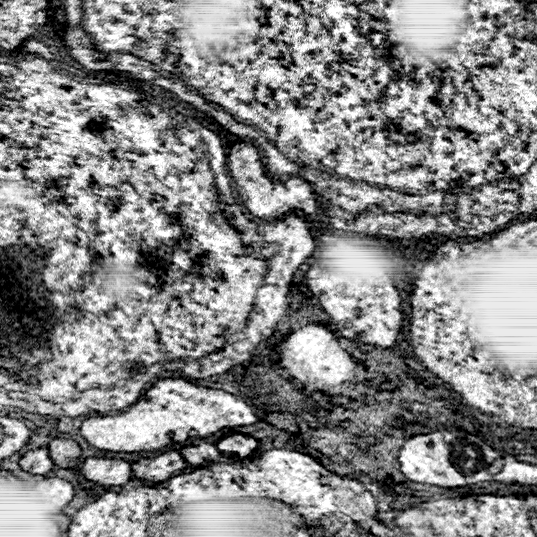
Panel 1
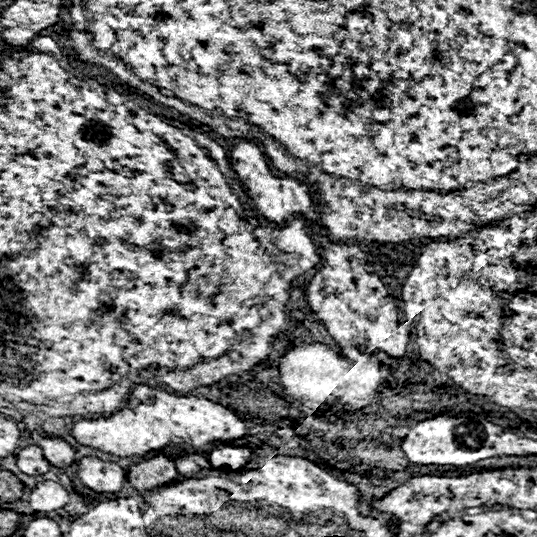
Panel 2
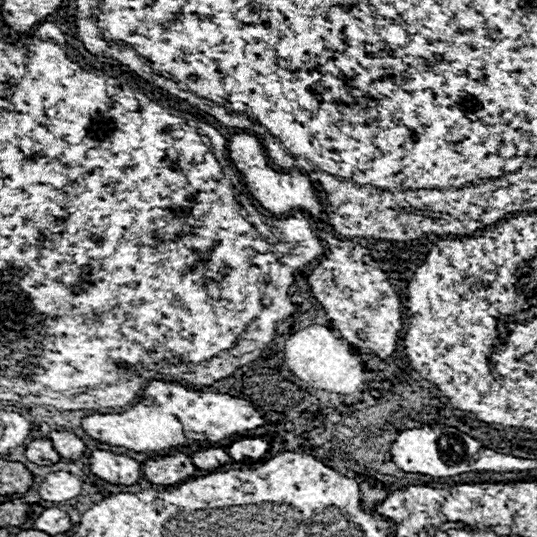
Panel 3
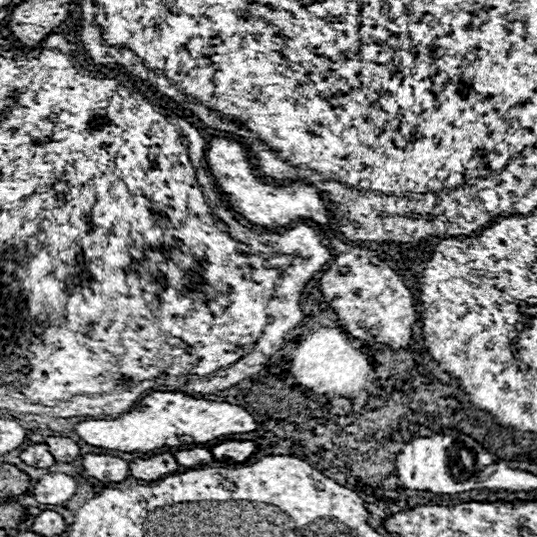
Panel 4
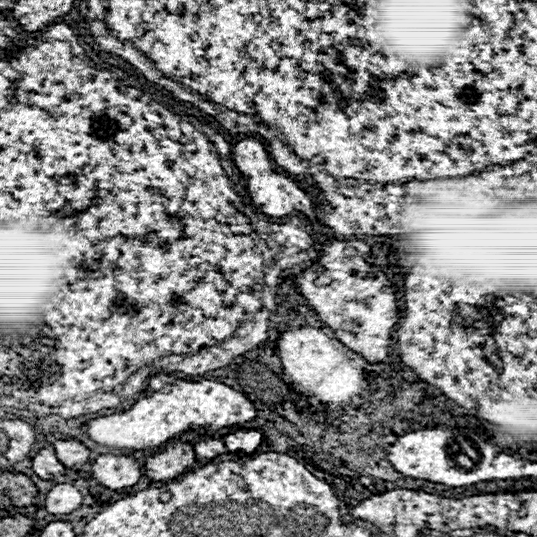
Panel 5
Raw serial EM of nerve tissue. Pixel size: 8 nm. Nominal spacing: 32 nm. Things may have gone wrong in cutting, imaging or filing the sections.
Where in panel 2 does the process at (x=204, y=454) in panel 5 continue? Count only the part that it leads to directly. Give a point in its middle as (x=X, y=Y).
(x=187, y=464)

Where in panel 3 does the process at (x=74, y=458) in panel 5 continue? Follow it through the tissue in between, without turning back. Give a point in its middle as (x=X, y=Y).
(x=70, y=446)

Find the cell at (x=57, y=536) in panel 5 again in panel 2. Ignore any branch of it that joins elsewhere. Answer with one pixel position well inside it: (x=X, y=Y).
(x=44, y=531)

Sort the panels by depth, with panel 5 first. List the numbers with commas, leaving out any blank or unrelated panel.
5, 2, 3, 4, 1

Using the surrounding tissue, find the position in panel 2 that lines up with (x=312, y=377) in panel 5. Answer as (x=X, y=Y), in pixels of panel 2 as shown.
(x=317, y=396)

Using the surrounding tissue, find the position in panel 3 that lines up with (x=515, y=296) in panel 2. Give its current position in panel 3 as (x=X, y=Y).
(x=508, y=316)

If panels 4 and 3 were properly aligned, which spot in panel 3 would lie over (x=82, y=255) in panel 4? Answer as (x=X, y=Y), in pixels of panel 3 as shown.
(x=86, y=265)

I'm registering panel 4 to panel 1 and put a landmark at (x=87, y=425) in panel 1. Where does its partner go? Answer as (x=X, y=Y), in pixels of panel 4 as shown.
(x=81, y=426)

